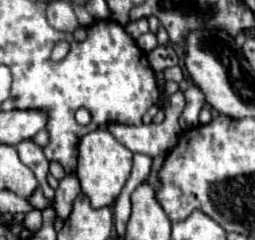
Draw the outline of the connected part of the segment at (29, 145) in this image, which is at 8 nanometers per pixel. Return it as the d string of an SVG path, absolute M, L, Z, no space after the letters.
M23 140L17 144L17 152L19 152L19 158L23 160L23 164L29 166L33 170L33 174L37 176L39 186L45 190L45 198L49 202L53 202L55 192L51 188L47 188L47 182L45 182L45 176L49 172L49 160L45 158L43 148L37 146L33 140Z

